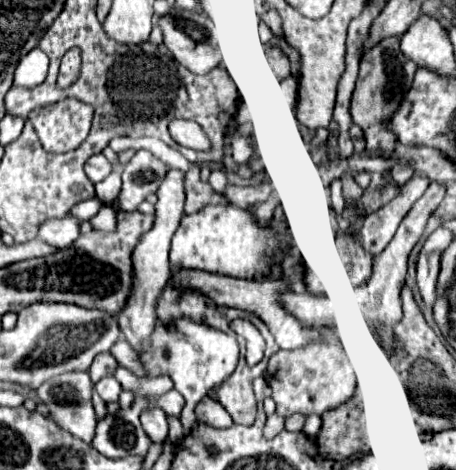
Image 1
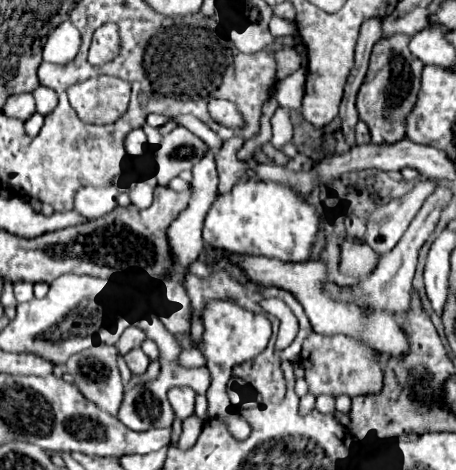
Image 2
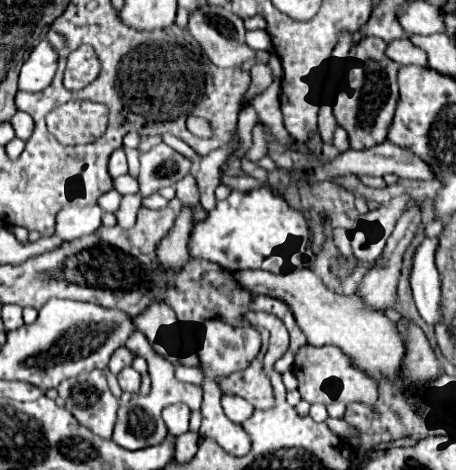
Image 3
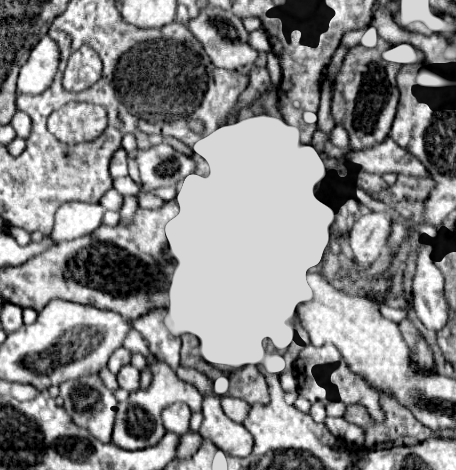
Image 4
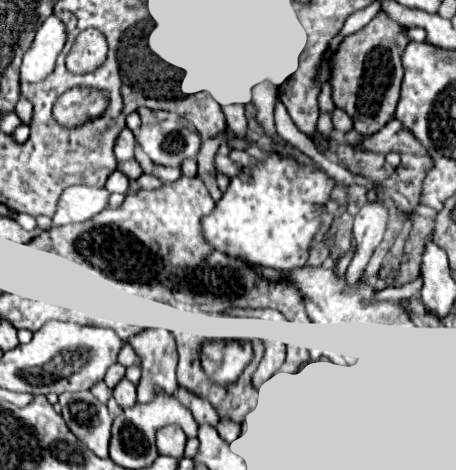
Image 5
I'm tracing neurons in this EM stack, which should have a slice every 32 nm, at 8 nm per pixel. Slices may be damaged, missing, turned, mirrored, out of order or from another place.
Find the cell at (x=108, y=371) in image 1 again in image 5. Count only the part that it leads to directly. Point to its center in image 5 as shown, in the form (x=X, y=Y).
(x=114, y=375)

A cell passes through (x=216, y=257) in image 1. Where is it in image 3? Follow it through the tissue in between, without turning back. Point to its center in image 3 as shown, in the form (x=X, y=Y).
(x=248, y=229)

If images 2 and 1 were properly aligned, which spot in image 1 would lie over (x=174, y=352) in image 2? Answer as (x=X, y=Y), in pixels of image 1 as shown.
(x=145, y=377)

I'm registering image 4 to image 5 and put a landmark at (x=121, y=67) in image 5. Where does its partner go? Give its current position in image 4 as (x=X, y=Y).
(x=116, y=90)

